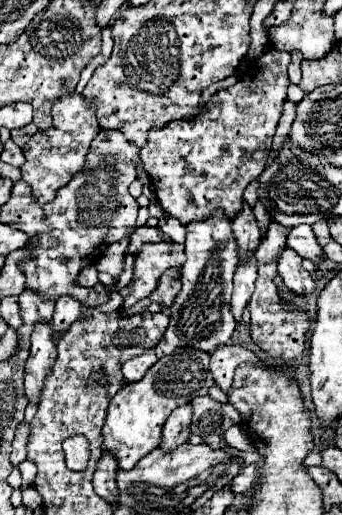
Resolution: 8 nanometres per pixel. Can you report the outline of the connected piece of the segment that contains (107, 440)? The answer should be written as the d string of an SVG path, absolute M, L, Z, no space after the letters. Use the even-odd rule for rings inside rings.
M189 346L179 348L177 352L157 360L151 370L139 382L127 382L111 398L107 420L103 426L103 450L109 450L117 456L119 468L131 470L145 454L161 442L161 428L167 416L181 404L189 404L195 396L205 396L215 384L209 370L211 354L195 350ZM169 394L169 396L165 396Z

